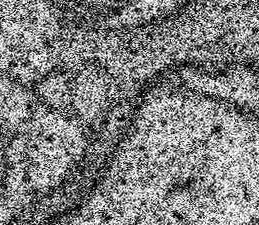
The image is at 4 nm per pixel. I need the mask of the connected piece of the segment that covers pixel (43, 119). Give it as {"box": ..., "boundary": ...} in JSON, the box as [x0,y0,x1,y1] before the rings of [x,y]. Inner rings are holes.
{"box":[28,109,89,195],"boundary":[[[36,109],[29,120],[28,134],[28,191],[36,195],[53,192],[71,175],[81,160],[89,137],[84,123],[65,110]]]}

